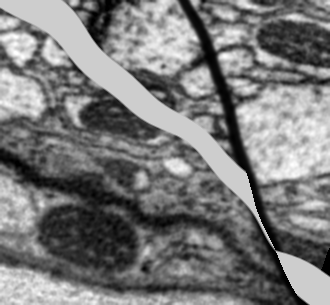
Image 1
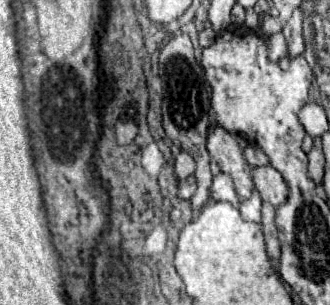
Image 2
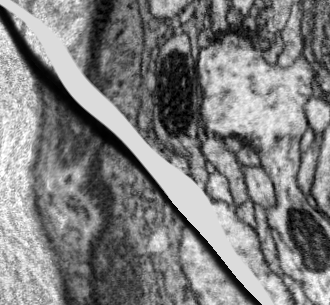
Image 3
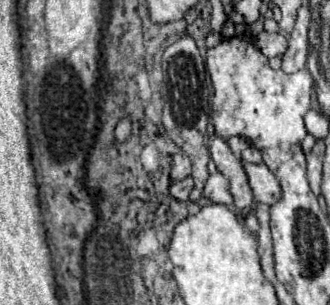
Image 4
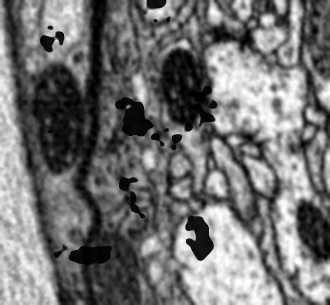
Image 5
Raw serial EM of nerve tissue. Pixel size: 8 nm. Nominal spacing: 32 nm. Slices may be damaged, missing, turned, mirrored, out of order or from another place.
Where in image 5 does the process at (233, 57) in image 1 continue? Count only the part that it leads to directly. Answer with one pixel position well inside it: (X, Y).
(265, 181)

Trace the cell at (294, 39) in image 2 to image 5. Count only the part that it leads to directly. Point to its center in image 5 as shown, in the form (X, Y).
(289, 55)

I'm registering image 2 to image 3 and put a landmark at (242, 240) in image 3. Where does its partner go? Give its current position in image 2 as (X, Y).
(246, 239)

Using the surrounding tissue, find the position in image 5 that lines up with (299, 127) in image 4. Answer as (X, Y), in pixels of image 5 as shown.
(298, 121)

